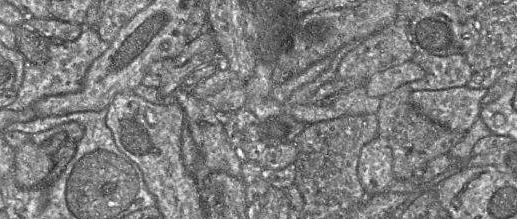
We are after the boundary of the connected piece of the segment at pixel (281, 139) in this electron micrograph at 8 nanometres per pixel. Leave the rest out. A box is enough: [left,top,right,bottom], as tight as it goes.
[259,112,305,146]

